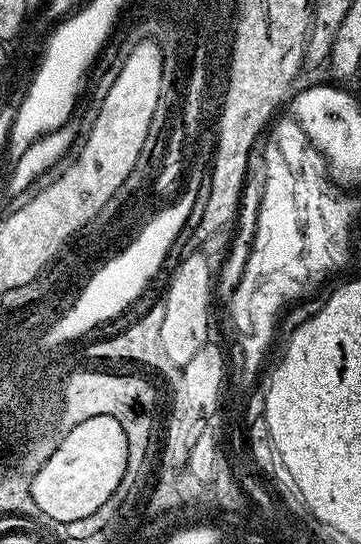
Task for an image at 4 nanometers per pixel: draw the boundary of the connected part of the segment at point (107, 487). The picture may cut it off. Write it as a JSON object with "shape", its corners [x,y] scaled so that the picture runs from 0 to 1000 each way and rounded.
{"shape":[[[274,783],[269,801],[235,820],[241,831],[224,829],[224,857],[202,860],[194,849],[155,851],[152,862],[136,871],[136,882],[144,892],[169,901],[169,908],[155,908],[150,901],[127,906],[130,925],[152,932],[152,947],[175,960],[188,958],[235,958],[252,950],[283,925],[294,923],[324,899],[327,888],[335,886],[341,866],[349,864],[352,840],[341,836],[341,792],[319,783]]]}

